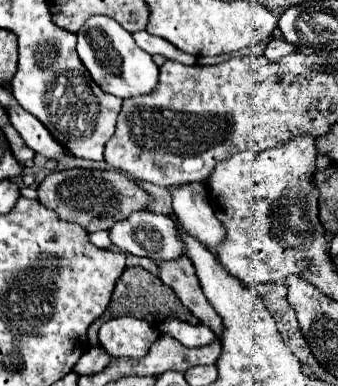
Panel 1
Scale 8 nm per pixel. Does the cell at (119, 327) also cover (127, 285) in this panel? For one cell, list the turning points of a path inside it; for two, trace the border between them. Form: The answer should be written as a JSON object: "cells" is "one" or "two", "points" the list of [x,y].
{"cells":"two","points":[[100,345],[98,332],[109,319],[131,316],[144,319],[152,324],[152,326],[159,327]]}

